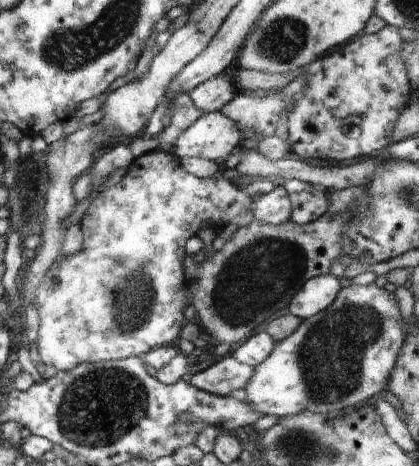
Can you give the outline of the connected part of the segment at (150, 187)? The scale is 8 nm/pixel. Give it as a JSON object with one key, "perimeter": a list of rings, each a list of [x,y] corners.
{"perimeter":[[[156,150],[138,158],[133,159],[122,180],[113,187],[104,190],[89,206],[82,223],[82,244],[78,251],[71,255],[61,255],[48,268],[40,284],[38,285],[33,304],[37,307],[40,316],[40,329],[35,340],[38,347],[39,362],[44,362],[48,366],[54,366],[58,371],[72,370],[77,364],[83,362],[97,363],[110,359],[127,359],[128,357],[142,357],[153,348],[174,344],[179,338],[182,328],[187,324],[184,317],[186,307],[186,296],[189,292],[188,280],[183,271],[183,260],[185,257],[185,244],[191,236],[199,234],[204,227],[214,227],[219,231],[230,222],[237,220],[240,227],[248,226],[253,221],[252,204],[254,198],[246,195],[244,190],[237,188],[228,180],[224,179],[220,173],[213,177],[203,179],[189,172],[182,166],[180,158],[172,152]]]}

